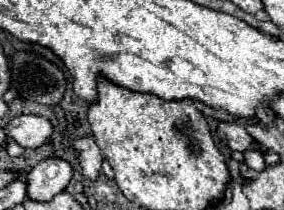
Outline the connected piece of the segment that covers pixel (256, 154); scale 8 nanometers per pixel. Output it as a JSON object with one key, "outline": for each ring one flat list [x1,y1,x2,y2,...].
{"outline":[[245,151,245,163,251,167,251,169,255,169,255,171,263,171,267,165,265,165,265,161,263,161,263,153,261,151]]}

